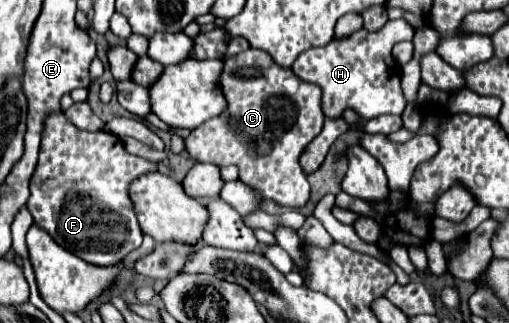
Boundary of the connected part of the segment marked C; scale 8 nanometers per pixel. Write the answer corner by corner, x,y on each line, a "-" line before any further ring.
247,49
225,59
219,85
227,109
193,129
183,141
189,157
199,163
235,165
239,169
237,179
263,199
282,206
303,207
309,199
309,183
299,169
299,155
323,131
325,117
319,105
321,89
297,79
297,91
287,93
285,81
289,77
295,77
291,69
275,65
259,49

